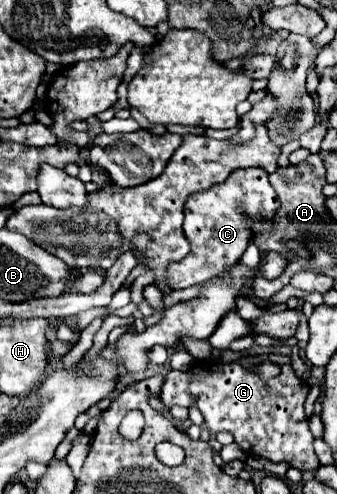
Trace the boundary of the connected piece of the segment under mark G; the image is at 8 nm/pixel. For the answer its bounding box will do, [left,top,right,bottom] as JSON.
[159,354,319,471]

